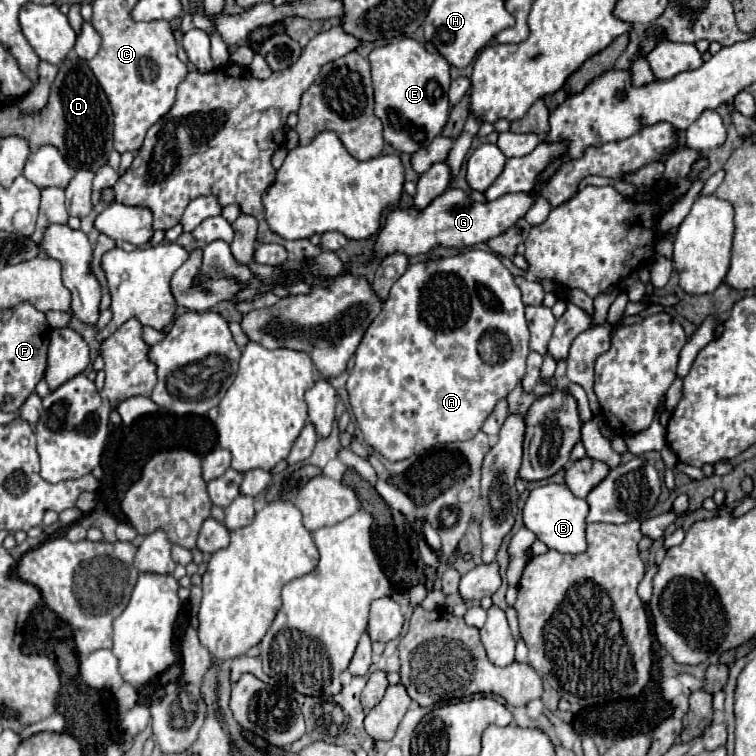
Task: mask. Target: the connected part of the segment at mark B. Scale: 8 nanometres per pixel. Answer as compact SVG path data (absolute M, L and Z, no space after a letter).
M544 484L530 492L524 506L524 526L532 530L550 550L564 554L580 554L586 550L586 516L588 502L576 498L564 484Z

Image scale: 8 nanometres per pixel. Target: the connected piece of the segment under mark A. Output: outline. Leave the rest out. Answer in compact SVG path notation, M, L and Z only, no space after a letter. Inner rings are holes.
M462 250L460 254L452 256L452 258L440 258L440 260L430 260L430 262L420 262L414 266L408 266L408 270L404 272L402 278L398 278L390 290L388 300L384 302L382 312L376 316L376 320L370 324L370 328L366 330L364 338L358 346L358 358L354 364L354 370L348 376L346 382L346 390L350 396L350 406L352 406L352 414L358 422L358 428L364 434L364 440L368 446L372 446L378 454L382 454L386 460L390 462L398 462L404 458L410 458L412 454L418 454L420 450L428 450L436 444L446 444L446 442L458 442L458 440L470 440L484 424L484 420L488 418L488 414L492 412L494 404L502 398L506 398L516 384L524 378L524 370L526 370L526 356L528 356L528 322L524 318L524 302L520 298L520 288L514 284L514 276L508 272L508 268L498 260L496 254L492 252L484 252L484 250ZM488 330L496 330L500 334L506 336L508 340L508 350L504 346L504 350L496 350L496 366L486 364L480 354L478 354L478 342L482 338L484 332Z

